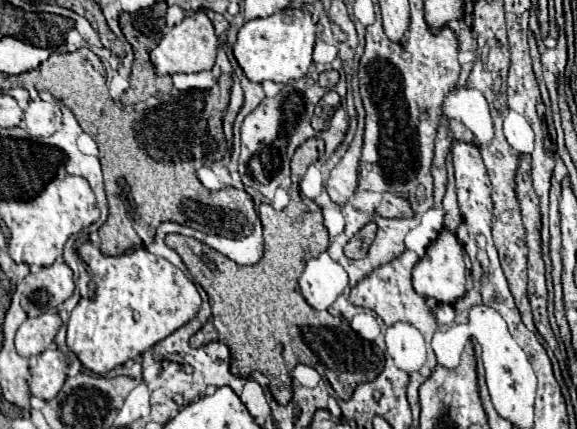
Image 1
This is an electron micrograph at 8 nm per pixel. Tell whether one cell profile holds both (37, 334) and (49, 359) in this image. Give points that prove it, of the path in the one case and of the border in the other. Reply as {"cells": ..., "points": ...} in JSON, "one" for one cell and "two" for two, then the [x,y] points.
{"cells":"two","points":[[30,377],[32,378],[32,368],[38,364],[38,356],[44,350],[48,350],[48,348],[58,348]]}

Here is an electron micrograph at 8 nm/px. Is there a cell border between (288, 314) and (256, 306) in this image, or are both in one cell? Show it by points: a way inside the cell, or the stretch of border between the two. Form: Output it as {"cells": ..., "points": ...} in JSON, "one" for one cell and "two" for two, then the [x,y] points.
{"cells":"one","points":[[288,312]]}

